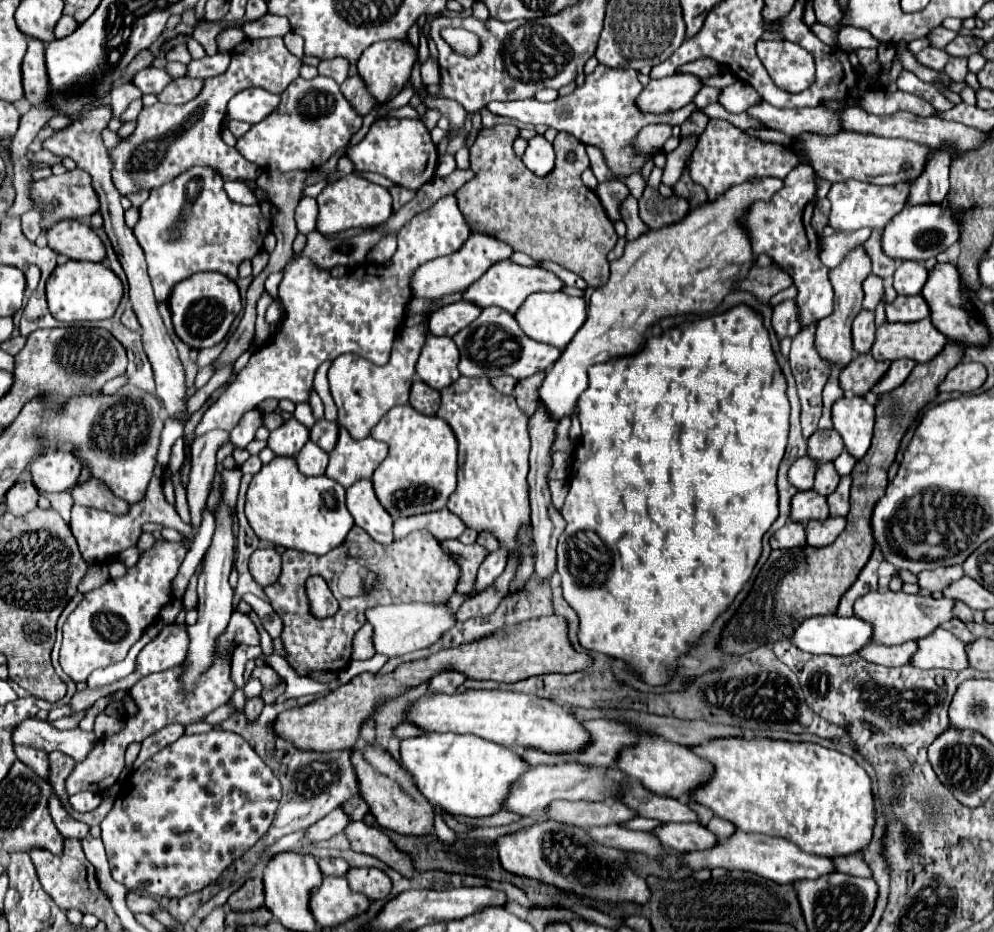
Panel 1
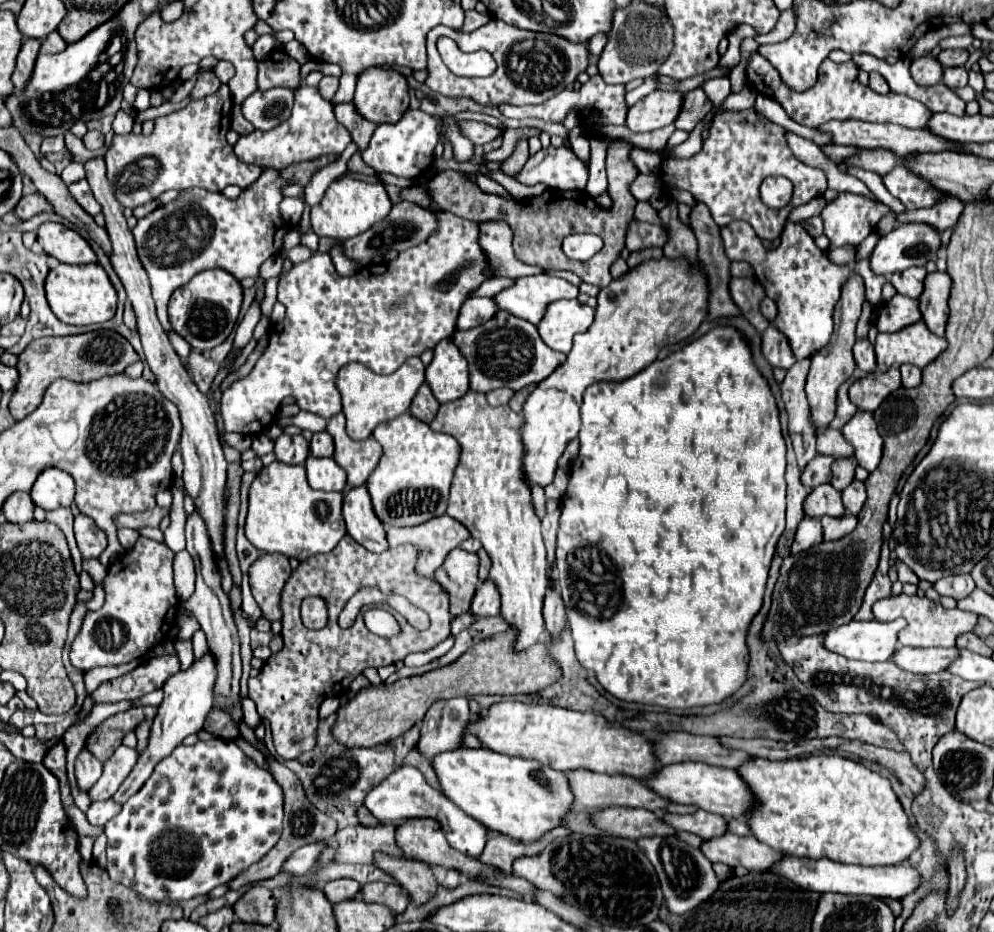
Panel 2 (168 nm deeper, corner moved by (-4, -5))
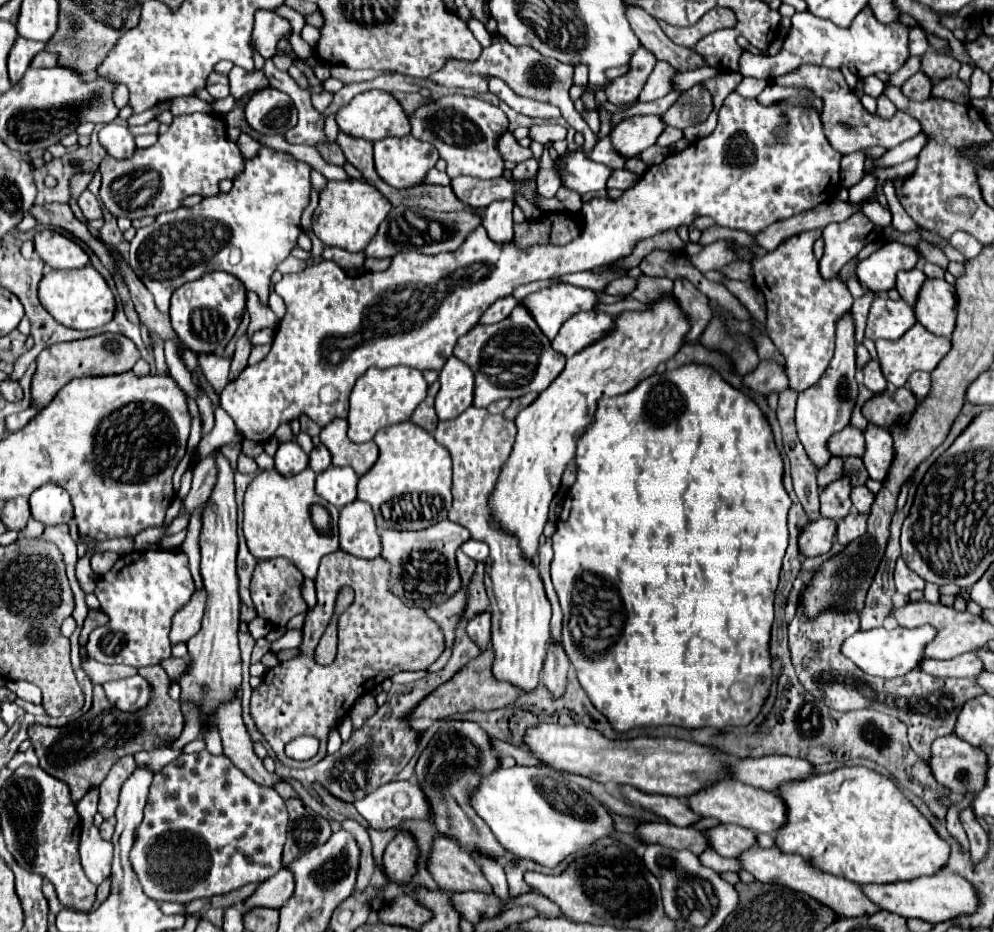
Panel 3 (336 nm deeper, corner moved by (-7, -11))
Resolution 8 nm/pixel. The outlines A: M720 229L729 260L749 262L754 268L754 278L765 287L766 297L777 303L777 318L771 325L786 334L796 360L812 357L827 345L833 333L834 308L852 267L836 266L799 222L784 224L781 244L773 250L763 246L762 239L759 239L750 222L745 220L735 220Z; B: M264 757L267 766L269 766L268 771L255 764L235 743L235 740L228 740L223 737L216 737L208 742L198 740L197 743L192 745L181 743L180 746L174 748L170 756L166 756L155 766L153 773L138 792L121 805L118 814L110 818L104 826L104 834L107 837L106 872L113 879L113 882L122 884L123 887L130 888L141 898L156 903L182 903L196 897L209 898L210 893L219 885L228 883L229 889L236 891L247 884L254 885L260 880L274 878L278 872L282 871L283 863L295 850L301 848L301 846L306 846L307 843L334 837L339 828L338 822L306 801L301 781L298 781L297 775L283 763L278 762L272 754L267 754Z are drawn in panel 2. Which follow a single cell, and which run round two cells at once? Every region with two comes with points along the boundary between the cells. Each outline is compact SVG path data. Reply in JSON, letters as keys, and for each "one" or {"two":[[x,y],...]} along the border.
{"A":"one","B":{"two":[[267,771],[283,793],[281,833],[264,856],[228,883]]}}

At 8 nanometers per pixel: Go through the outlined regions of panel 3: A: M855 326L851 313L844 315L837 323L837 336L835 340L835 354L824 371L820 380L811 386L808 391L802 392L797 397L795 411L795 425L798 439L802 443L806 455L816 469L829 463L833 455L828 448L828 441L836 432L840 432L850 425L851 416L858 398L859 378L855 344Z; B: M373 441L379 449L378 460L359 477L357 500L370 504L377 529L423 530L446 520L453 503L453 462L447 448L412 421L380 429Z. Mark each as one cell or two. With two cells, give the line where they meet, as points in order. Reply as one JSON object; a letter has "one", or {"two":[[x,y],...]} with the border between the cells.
{"A":"one","B":"one"}

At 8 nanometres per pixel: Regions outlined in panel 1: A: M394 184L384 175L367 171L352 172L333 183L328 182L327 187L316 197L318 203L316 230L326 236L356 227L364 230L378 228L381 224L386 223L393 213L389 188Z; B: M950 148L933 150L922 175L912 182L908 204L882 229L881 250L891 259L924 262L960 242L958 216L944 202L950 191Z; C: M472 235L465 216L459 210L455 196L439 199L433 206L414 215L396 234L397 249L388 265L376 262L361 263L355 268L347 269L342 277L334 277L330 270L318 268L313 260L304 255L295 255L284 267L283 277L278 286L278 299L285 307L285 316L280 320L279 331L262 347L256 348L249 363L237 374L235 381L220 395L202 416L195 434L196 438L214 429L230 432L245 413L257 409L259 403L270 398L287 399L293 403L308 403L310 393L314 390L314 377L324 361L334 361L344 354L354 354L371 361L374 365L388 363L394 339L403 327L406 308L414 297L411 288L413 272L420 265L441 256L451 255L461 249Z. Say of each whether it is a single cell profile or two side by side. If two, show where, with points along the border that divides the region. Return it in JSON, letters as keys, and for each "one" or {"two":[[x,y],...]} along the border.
{"A":{"two":[[353,172],[384,186],[388,190]]},"B":{"two":[[944,203],[925,204],[907,205]]},"C":"one"}

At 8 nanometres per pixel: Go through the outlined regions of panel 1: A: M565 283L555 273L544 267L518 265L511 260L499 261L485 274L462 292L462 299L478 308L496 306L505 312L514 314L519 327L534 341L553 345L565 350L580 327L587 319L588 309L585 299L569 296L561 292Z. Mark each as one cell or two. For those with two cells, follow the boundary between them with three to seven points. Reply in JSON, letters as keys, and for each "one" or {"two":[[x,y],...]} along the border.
{"A":{"two":[[560,292],[533,292],[520,305],[515,314]]}}

